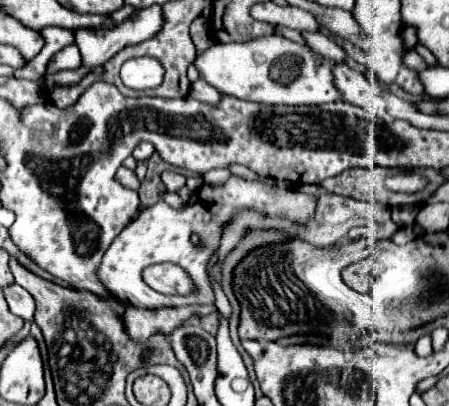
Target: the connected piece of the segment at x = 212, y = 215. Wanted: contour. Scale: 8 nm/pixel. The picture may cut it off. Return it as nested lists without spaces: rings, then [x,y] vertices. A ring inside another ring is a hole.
[[[231,176],[223,186],[209,186],[205,184],[199,188],[191,200],[207,200],[203,202],[189,202],[183,210],[171,210],[165,202],[159,202],[151,208],[145,208],[109,246],[99,266],[99,278],[107,286],[107,290],[123,300],[128,306],[137,308],[161,308],[161,306],[181,306],[181,304],[213,304],[213,290],[209,288],[209,280],[205,274],[205,264],[213,250],[219,246],[221,230],[227,222],[235,218],[235,214],[243,208],[255,208],[267,214],[285,216],[297,222],[305,222],[311,218],[315,210],[315,196],[301,194],[295,190],[279,190],[273,186],[263,186],[259,182],[247,182],[237,176]],[[191,232],[199,232],[199,244],[191,242]],[[161,262],[175,262],[185,272],[189,272],[191,280],[195,282],[197,290],[187,296],[165,296],[153,292],[142,279],[141,270],[151,264]]]

